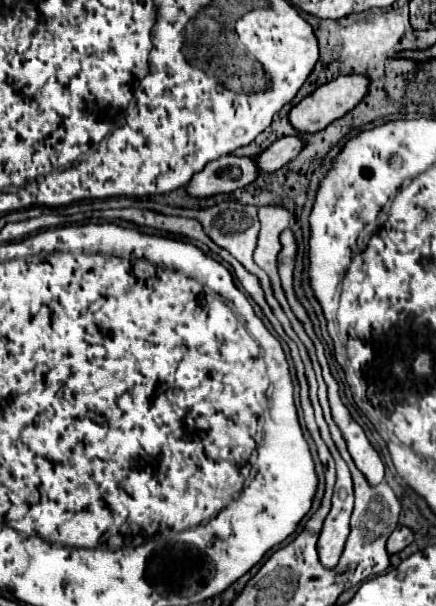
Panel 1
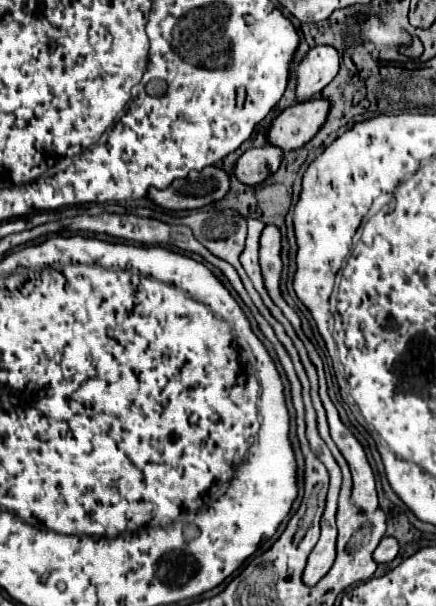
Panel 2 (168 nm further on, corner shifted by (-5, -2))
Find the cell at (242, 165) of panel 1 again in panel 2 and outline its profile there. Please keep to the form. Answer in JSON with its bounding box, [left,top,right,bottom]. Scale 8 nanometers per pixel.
[148,167,232,211]

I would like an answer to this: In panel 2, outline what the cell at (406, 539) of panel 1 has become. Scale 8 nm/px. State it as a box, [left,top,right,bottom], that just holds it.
[376,537,400,563]

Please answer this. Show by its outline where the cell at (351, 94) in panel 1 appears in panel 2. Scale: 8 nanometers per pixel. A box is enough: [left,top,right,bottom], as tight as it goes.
[268,99,332,151]

